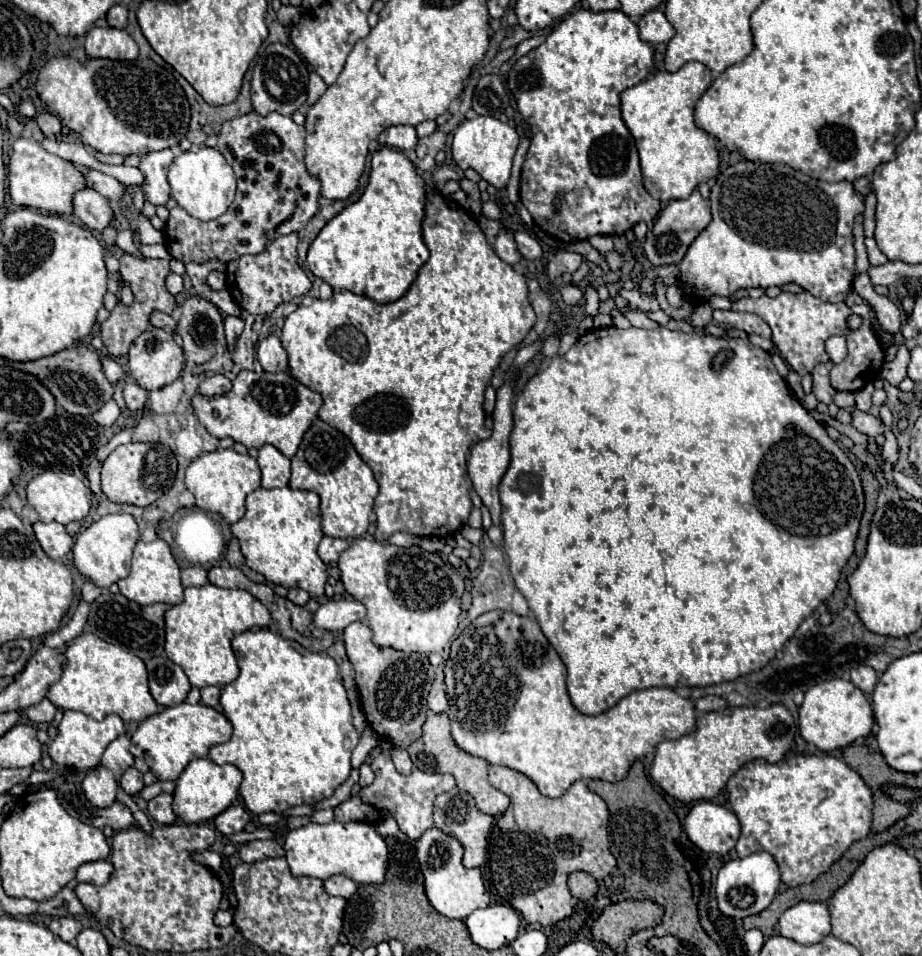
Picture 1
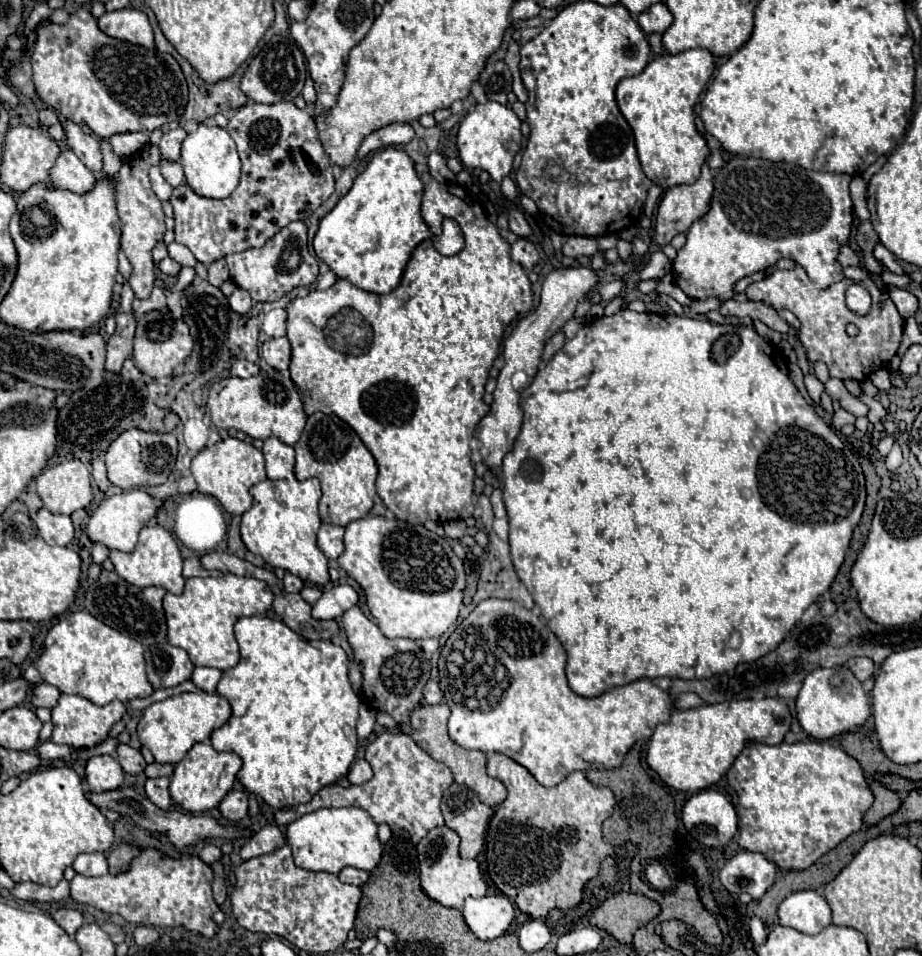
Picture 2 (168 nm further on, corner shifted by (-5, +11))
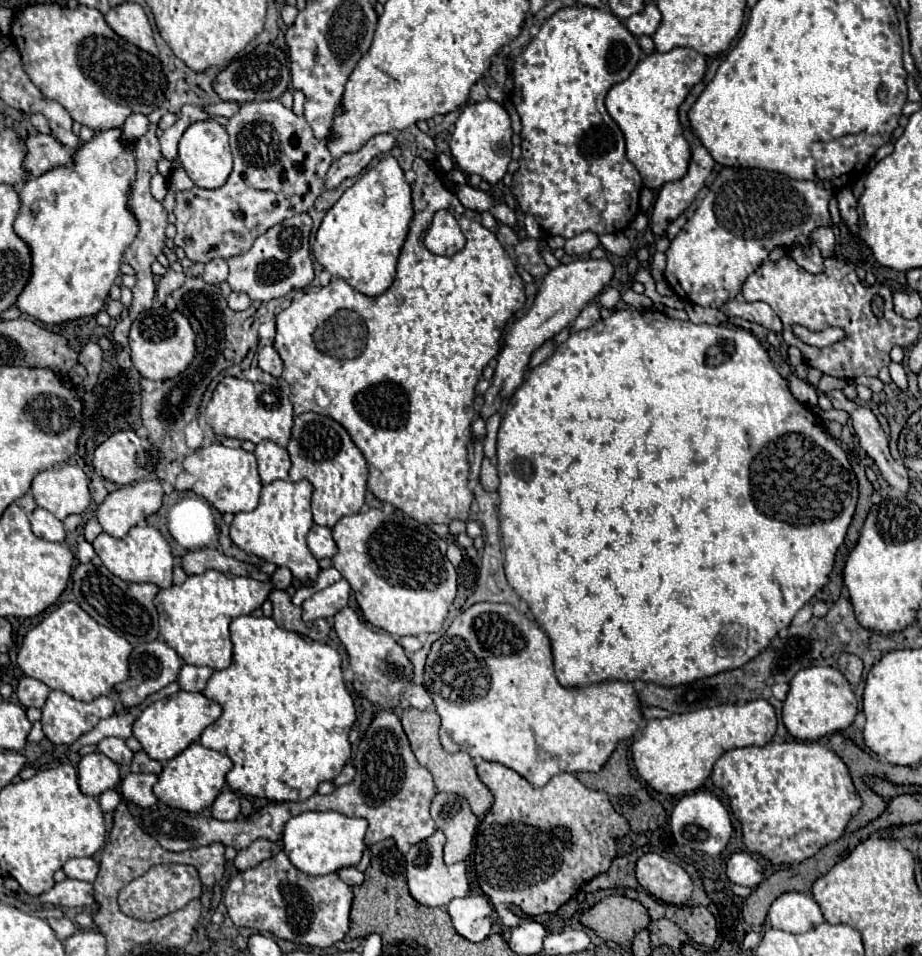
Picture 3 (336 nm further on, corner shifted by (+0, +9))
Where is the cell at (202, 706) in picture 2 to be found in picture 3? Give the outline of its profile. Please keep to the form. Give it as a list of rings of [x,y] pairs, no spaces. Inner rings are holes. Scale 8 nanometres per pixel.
[[[179,691],[171,697],[165,697],[161,701],[151,703],[143,709],[143,713],[137,717],[133,725],[133,735],[141,743],[143,751],[161,763],[177,757],[185,747],[195,743],[205,727],[215,723],[221,715],[221,707],[213,701],[209,701],[203,693],[189,693]]]

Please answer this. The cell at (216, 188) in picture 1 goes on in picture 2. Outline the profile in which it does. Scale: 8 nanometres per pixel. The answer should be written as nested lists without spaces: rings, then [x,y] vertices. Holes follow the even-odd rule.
[[[198,125],[198,129],[184,139],[180,165],[184,169],[188,187],[206,199],[226,199],[240,181],[240,157],[236,153],[236,145],[228,131],[216,125]]]

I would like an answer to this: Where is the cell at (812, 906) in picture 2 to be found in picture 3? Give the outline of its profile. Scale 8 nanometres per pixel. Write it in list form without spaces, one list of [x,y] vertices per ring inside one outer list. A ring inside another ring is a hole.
[[[783,893],[771,903],[767,921],[773,929],[805,933],[825,919],[817,901],[809,893]]]

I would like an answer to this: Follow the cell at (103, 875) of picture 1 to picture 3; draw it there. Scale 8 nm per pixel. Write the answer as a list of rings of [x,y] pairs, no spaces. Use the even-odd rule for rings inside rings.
[[[83,857],[83,859],[69,859],[63,865],[63,871],[67,877],[71,879],[79,879],[79,881],[93,881],[97,877],[97,863],[91,857]]]

